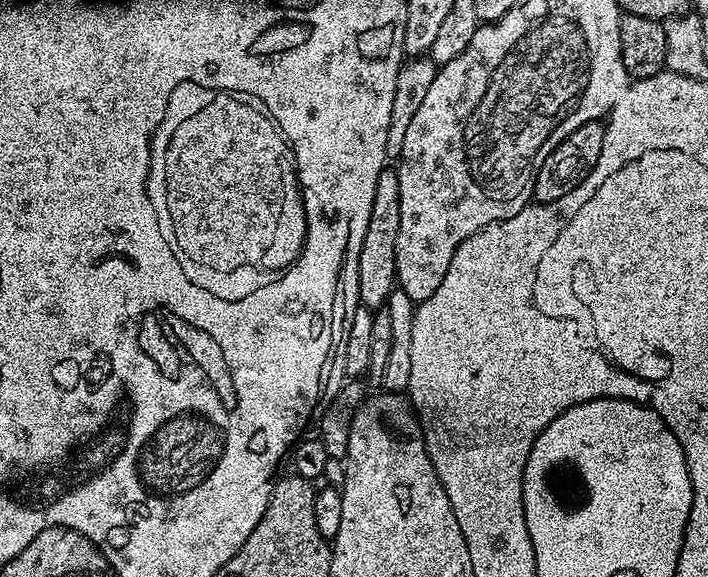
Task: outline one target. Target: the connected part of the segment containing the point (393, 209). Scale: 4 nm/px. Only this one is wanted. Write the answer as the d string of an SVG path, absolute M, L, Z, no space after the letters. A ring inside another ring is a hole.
M384 167L378 174L378 186L374 186L374 206L370 206L370 223L366 226L366 238L362 238L362 250L356 272L356 292L363 307L377 309L385 307L390 294L398 287L396 283L396 239L398 222L402 222L402 202L398 194L398 174L391 167Z

